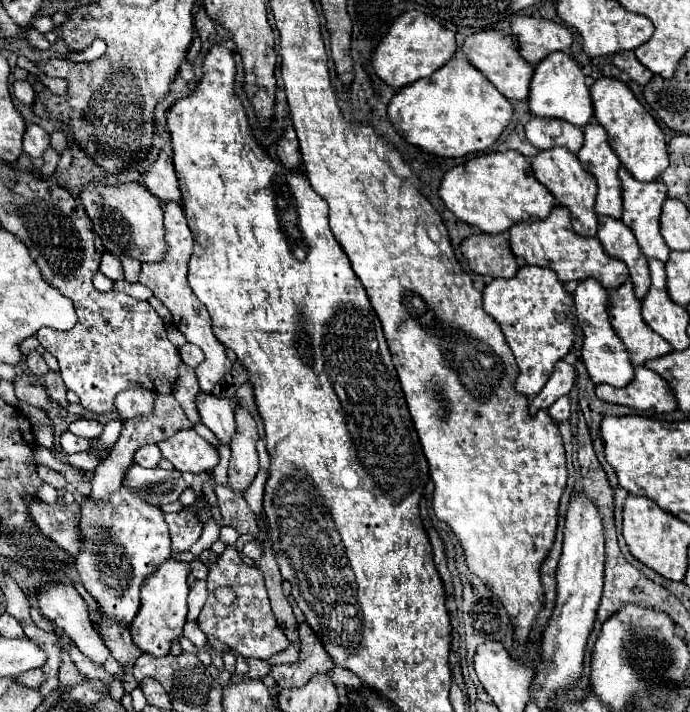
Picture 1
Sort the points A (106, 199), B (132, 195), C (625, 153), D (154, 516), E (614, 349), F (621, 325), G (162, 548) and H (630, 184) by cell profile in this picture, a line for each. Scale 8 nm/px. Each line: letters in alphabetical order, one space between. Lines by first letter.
A B
C
D G
E
F
H

